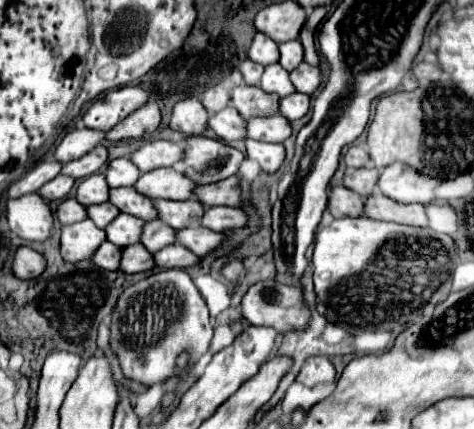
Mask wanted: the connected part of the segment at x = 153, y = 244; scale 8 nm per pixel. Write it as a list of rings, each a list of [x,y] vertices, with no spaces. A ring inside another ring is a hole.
[[[159,221],[145,223],[141,243],[151,253],[155,253],[155,251],[159,251],[159,249],[163,249],[167,245],[173,245],[173,241],[175,241],[175,229],[167,227],[167,223],[159,223]]]

